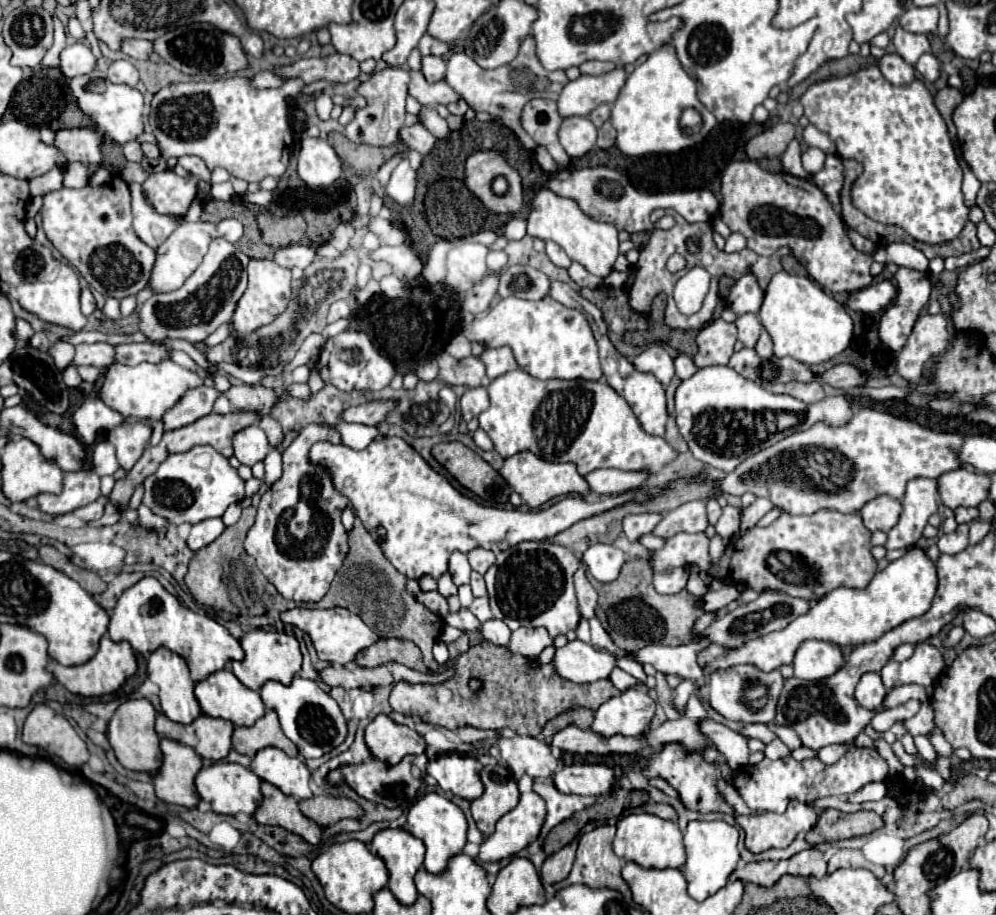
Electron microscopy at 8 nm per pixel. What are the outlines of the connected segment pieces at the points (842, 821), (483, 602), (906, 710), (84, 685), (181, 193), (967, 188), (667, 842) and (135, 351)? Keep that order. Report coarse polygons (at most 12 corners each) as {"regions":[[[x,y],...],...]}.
{"regions":[[[826,808],[806,840],[864,836],[882,826],[874,812],[842,814]],[[474,598],[470,612],[486,622],[492,618],[488,598]],[[920,702],[886,710],[886,724],[892,726],[900,720],[912,718],[920,710]],[[102,636],[80,666],[56,660],[46,670],[72,694],[102,696],[134,672],[128,642]],[[150,174],[142,186],[160,214],[182,216],[196,198],[196,176]],[[961,153],[958,161],[963,170],[962,192],[968,204],[976,200],[980,182],[970,174]],[[654,814],[618,822],[614,852],[644,868],[686,862],[676,822]],[[116,344],[114,362],[136,366],[162,362],[168,348],[158,344]]]}

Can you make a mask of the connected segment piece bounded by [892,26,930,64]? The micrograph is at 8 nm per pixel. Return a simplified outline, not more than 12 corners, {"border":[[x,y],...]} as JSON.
{"border":[[896,28],[892,42],[896,52],[908,64],[930,52],[924,34]]}

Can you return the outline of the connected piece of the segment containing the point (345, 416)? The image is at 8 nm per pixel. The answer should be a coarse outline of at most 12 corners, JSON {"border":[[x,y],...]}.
{"border":[[392,402],[346,408],[340,418],[364,426],[384,422]]}

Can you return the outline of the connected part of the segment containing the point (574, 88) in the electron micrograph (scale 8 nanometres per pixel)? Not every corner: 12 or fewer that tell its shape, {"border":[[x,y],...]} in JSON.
{"border":[[624,68],[566,84],[562,118],[588,116],[612,104],[626,82]]}

